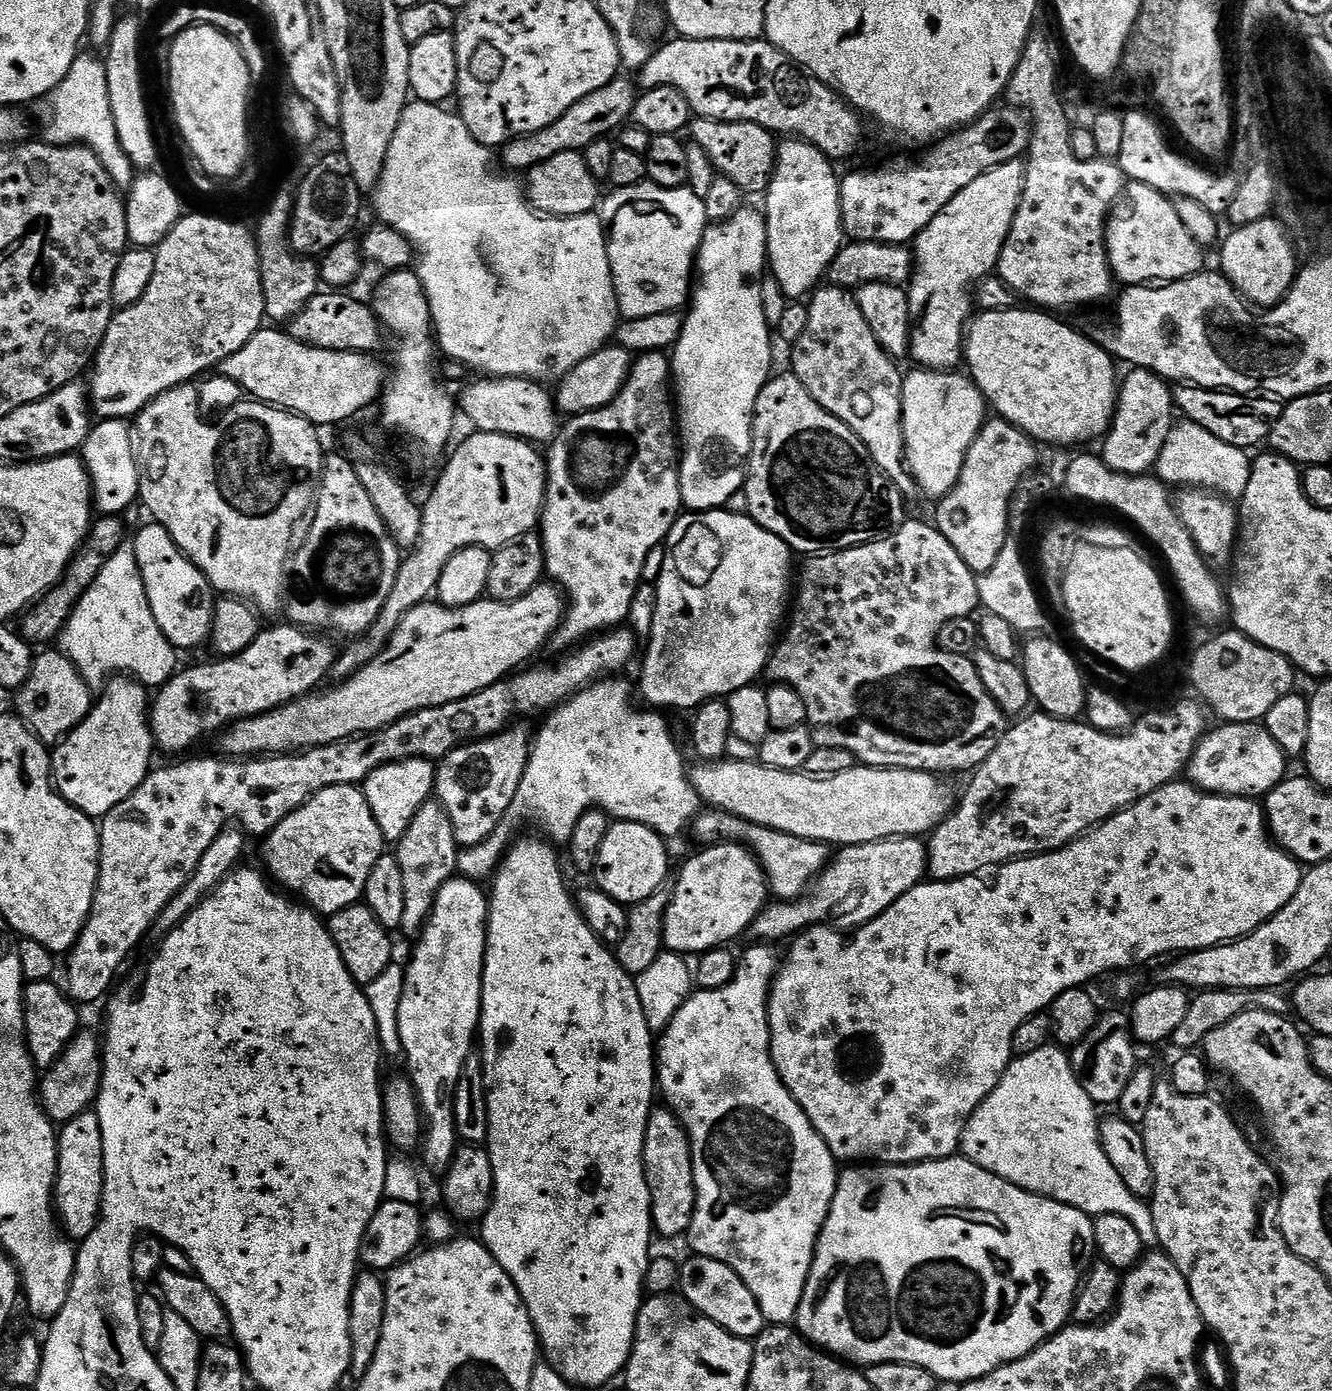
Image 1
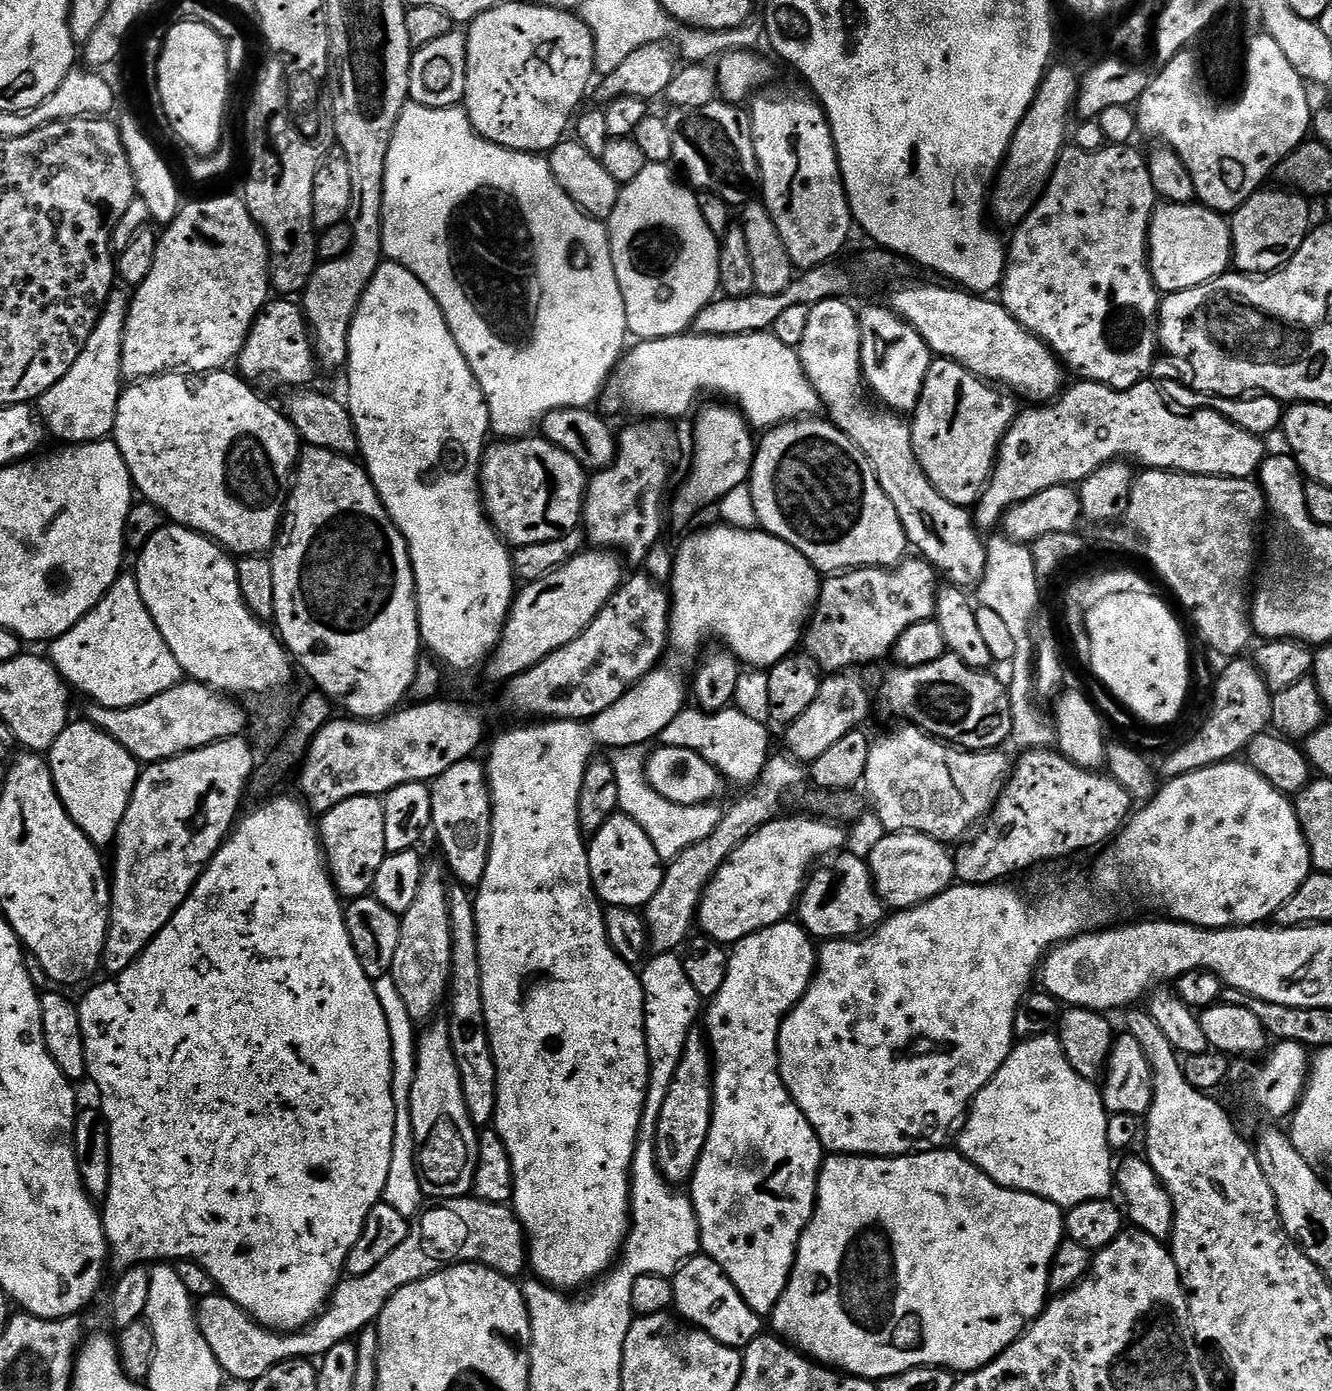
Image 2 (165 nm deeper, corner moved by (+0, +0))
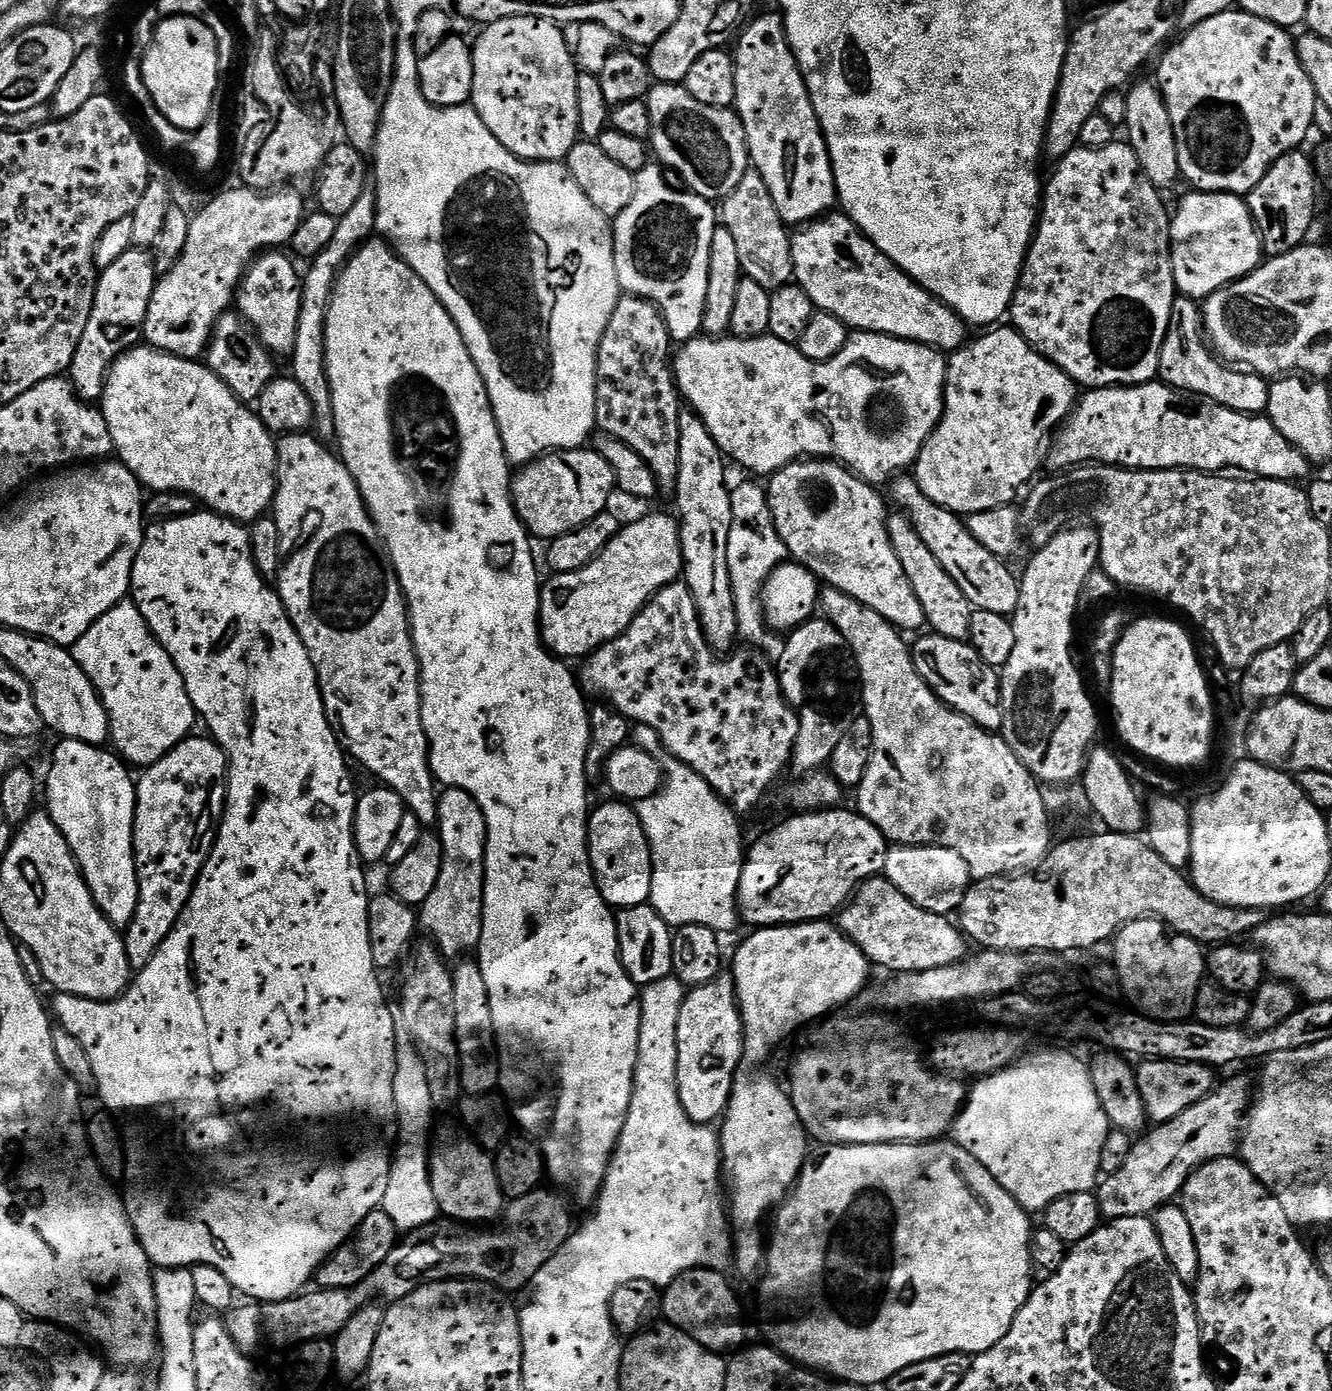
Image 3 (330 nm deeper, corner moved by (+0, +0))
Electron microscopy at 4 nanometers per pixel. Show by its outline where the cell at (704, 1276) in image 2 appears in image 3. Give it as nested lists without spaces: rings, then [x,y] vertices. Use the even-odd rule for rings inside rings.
[[[695,1268],[676,1276],[674,1282],[662,1292],[663,1319],[690,1334],[690,1338],[694,1338],[694,1342],[698,1342],[703,1348],[721,1354],[731,1353],[745,1343],[740,1304],[726,1277],[727,1275],[714,1272],[711,1268]]]

